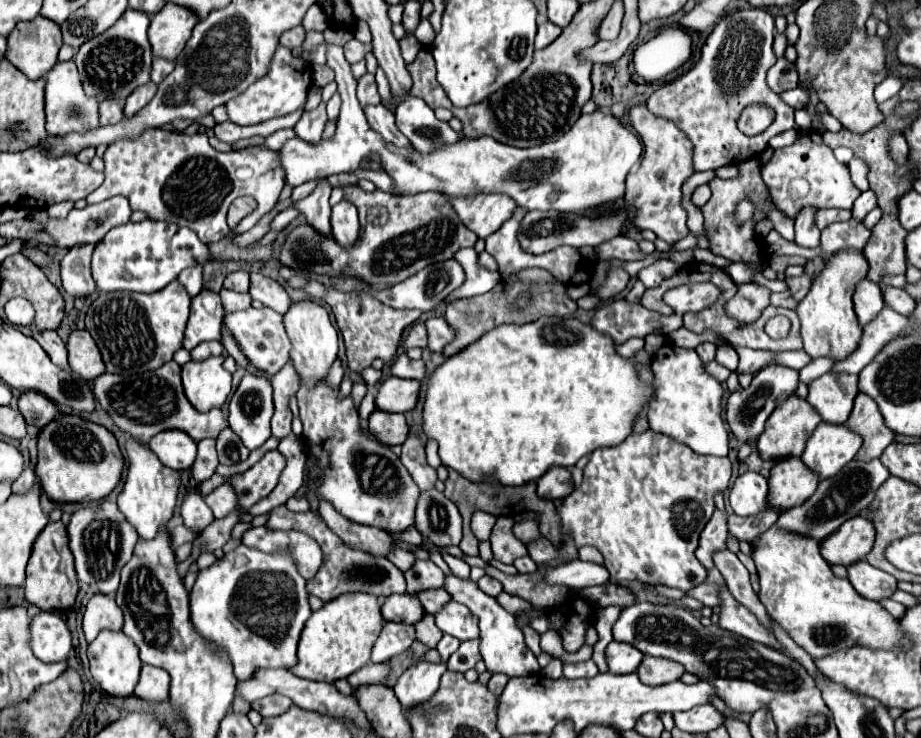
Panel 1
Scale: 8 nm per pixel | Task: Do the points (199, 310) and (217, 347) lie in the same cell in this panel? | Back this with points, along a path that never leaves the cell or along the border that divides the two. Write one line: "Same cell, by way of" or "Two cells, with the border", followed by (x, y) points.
Two cells, with the border (191, 352), (200, 343), (203, 343), (204, 341), (221, 340)

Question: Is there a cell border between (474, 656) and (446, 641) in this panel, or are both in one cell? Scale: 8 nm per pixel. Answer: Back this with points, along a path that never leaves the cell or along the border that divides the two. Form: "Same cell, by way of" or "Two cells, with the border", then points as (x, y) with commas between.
Two cells, with the border (446, 664), (448, 662), (448, 659), (452, 656), (452, 653), (455, 653), (458, 650), (458, 647), (460, 646), (461, 642)

